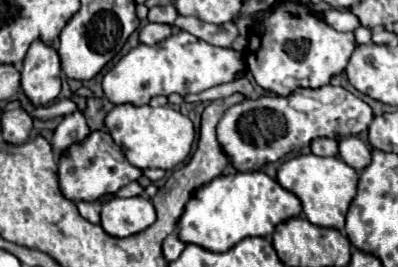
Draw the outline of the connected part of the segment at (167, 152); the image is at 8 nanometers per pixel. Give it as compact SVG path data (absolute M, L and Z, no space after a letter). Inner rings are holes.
M116 105L106 115L106 127L116 145L126 153L128 161L138 169L174 169L190 155L194 143L192 121L172 107Z

